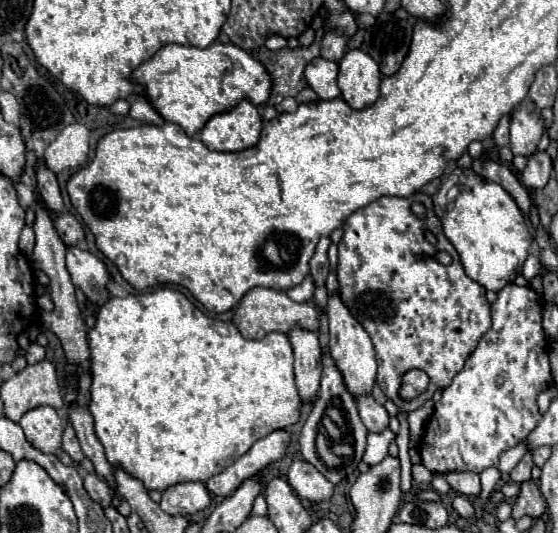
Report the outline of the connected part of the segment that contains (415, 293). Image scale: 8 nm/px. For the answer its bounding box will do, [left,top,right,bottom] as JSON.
[338,192,490,412]

